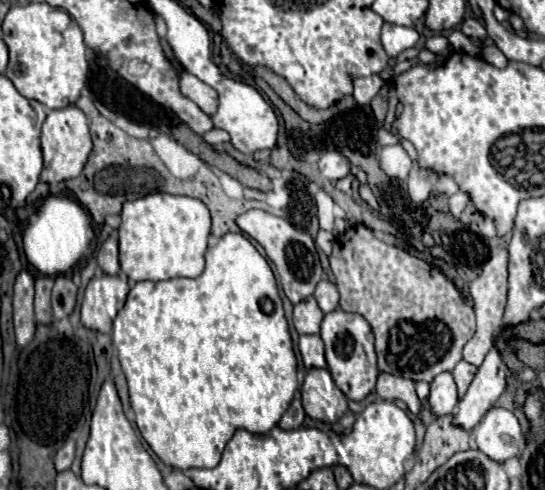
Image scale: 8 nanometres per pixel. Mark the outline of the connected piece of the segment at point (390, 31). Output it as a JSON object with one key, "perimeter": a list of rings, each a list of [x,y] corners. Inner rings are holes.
{"perimeter":[[[384,23],[382,27],[382,45],[388,57],[396,57],[408,47],[414,47],[418,41],[418,33],[412,27],[400,27],[400,25],[390,25]]]}

